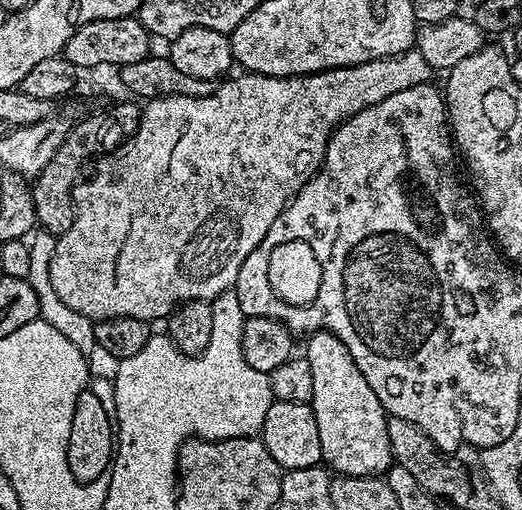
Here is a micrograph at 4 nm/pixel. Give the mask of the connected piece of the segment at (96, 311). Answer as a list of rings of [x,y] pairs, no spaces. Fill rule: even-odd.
[[[410,50],[398,56],[379,58],[346,68],[329,68],[326,72],[315,72],[308,76],[240,74],[241,76],[234,80],[226,79],[218,83],[211,96],[160,96],[157,100],[148,101],[141,113],[137,132],[128,141],[129,149],[122,156],[113,156],[110,160],[103,161],[98,166],[97,173],[86,184],[81,182],[74,187],[73,225],[71,230],[67,230],[67,234],[57,237],[55,254],[51,258],[51,283],[55,286],[56,293],[71,310],[94,322],[119,318],[139,318],[156,322],[160,316],[168,317],[174,308],[188,301],[216,300],[236,285],[239,266],[247,262],[247,254],[251,254],[251,250],[255,250],[255,246],[263,242],[271,222],[279,218],[285,205],[296,196],[302,184],[306,184],[320,168],[333,129],[342,124],[348,116],[383,102],[383,98],[391,98],[391,94],[399,94],[399,90],[411,90],[411,86],[430,83],[429,75],[434,75],[434,72],[435,69],[427,62],[427,58],[423,58],[421,52]]]

